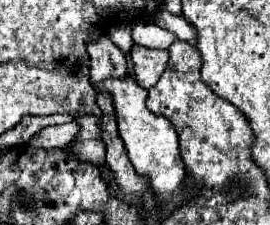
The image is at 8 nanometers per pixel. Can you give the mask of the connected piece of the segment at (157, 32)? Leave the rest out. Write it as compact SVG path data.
M134 23L132 25L132 39L138 45L154 47L154 49L168 49L174 43L174 35L154 23Z

